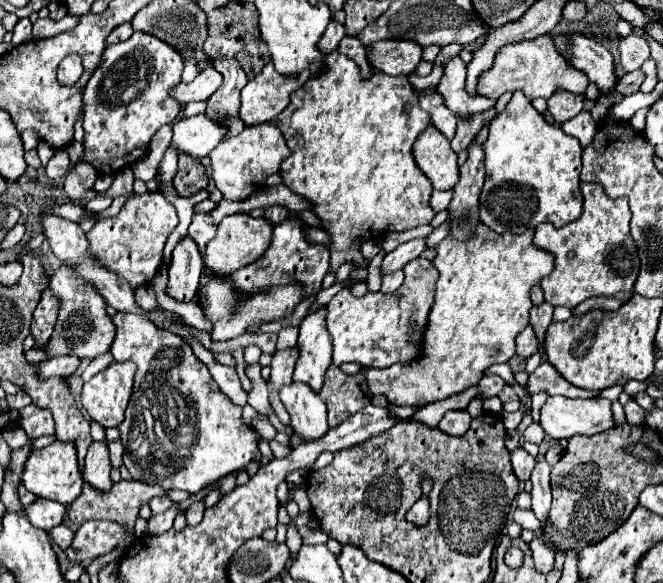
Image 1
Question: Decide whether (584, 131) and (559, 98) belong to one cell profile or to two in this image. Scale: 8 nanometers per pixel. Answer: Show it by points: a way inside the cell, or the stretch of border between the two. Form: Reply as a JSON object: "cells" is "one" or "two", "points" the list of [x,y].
{"cells":"two","points":[[560,125],[562,124],[562,122],[566,122],[566,120],[574,118],[574,116],[577,116],[583,110]]}

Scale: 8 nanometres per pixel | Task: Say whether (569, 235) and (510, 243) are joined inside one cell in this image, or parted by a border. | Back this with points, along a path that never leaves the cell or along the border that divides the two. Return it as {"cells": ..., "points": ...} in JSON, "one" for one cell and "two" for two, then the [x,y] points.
{"cells":"two","points":[[535,229],[533,243],[538,248],[551,252],[555,256],[555,266],[552,273],[542,278],[540,285]]}

